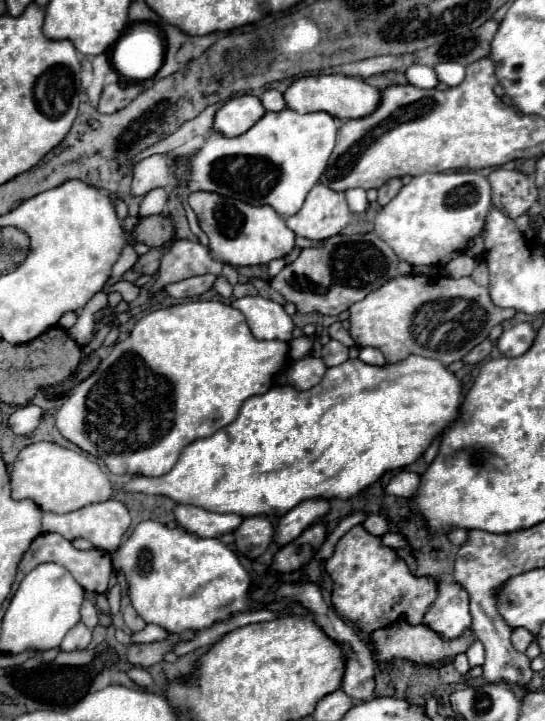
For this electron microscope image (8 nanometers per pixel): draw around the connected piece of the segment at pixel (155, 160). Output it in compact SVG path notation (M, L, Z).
M173 154L169 156L149 156L133 166L133 180L131 180L131 194L145 196L153 188L177 186L177 178L173 176L175 168Z

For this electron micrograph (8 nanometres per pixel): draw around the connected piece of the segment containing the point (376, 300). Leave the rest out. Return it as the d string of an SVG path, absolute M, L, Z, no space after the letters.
M395 276L393 280L385 282L381 288L373 290L369 296L359 300L349 308L349 334L357 342L359 348L373 346L379 348L387 362L399 362L411 354L419 354L425 358L441 360L443 364L451 364L455 360L461 360L469 350L473 350L481 340L485 340L491 332L491 328L499 322L511 320L517 312L513 308L497 308L487 288L475 284L471 278L449 278L449 276Z

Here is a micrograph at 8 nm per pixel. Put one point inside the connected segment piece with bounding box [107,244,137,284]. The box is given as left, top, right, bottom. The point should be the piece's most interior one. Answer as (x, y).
(129, 257)

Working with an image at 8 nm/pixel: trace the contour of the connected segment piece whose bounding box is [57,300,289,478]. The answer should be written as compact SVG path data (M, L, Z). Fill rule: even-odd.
M195 300L195 302L185 302L185 304L177 304L171 308L161 308L155 312L149 312L147 316L143 316L135 328L131 330L131 334L123 340L117 342L111 348L111 354L99 364L99 368L81 384L77 384L67 402L59 408L57 412L57 428L59 432L73 444L77 444L81 450L97 456L99 460L105 462L105 466L113 472L113 474L131 474L131 476L165 476L167 472L171 472L171 468L175 466L175 462L179 460L179 454L195 440L199 438L207 438L213 436L215 432L219 432L221 428L229 426L235 418L237 412L241 408L241 404L257 394L265 394L271 386L273 386L273 378L277 372L281 372L283 368L287 368L287 360L289 360L289 344L281 342L281 340L273 340L273 342L265 342L265 340L257 340L247 322L245 316L241 312L237 312L231 306L225 306L223 302L213 302L213 300Z

